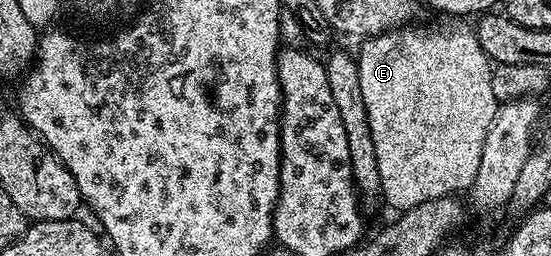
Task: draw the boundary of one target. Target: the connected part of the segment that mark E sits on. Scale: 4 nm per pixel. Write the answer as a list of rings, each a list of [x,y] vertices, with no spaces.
[[[415,26],[395,28],[392,32],[382,32],[373,38],[361,41],[362,49],[356,52],[359,68],[360,89],[364,96],[364,107],[367,111],[368,126],[371,127],[372,143],[376,148],[376,162],[379,163],[380,196],[387,200],[392,207],[404,213],[409,208],[420,206],[420,202],[428,202],[436,198],[454,196],[465,193],[474,187],[476,170],[480,170],[480,150],[484,150],[484,138],[488,134],[488,126],[492,126],[494,116],[498,113],[500,103],[493,93],[492,61],[484,54],[478,45],[477,35],[470,32],[421,32]]]

